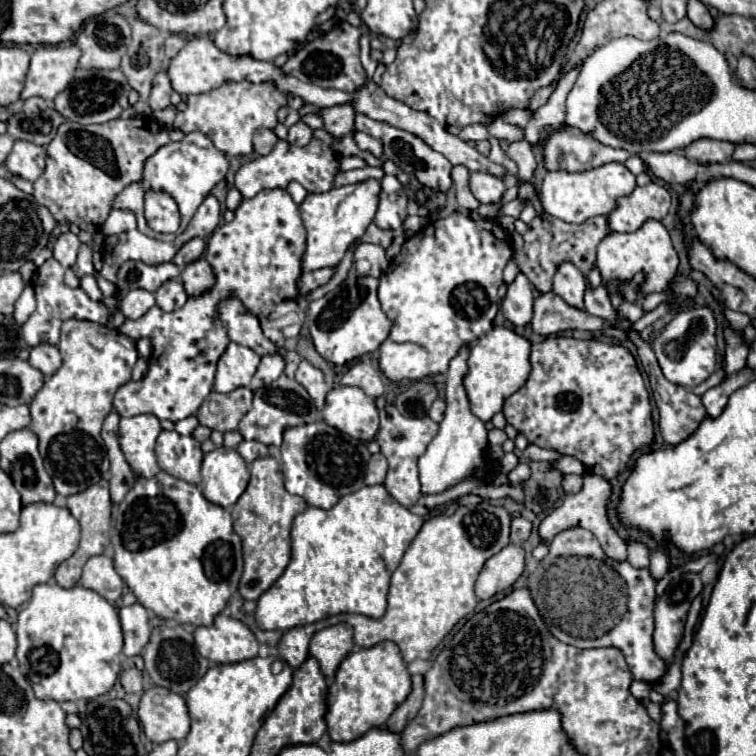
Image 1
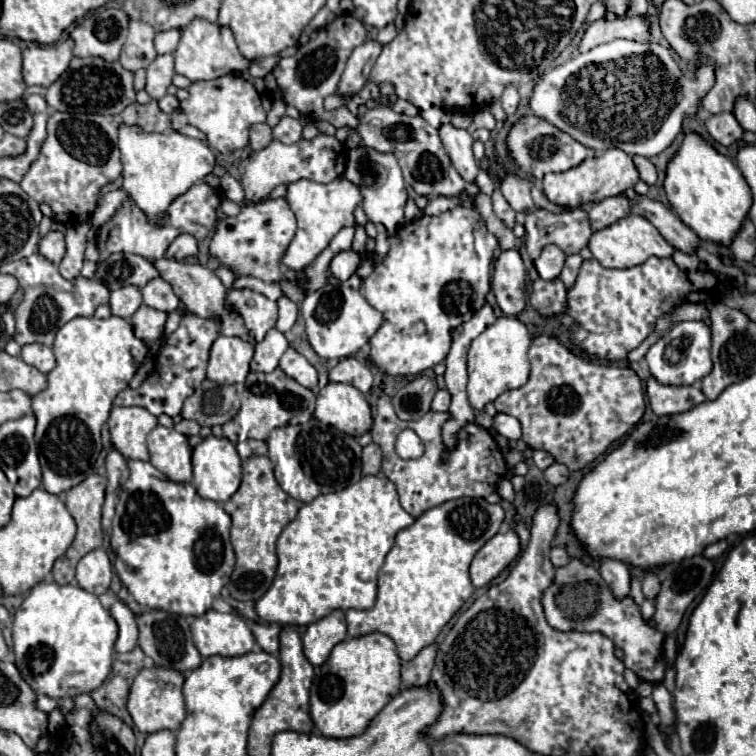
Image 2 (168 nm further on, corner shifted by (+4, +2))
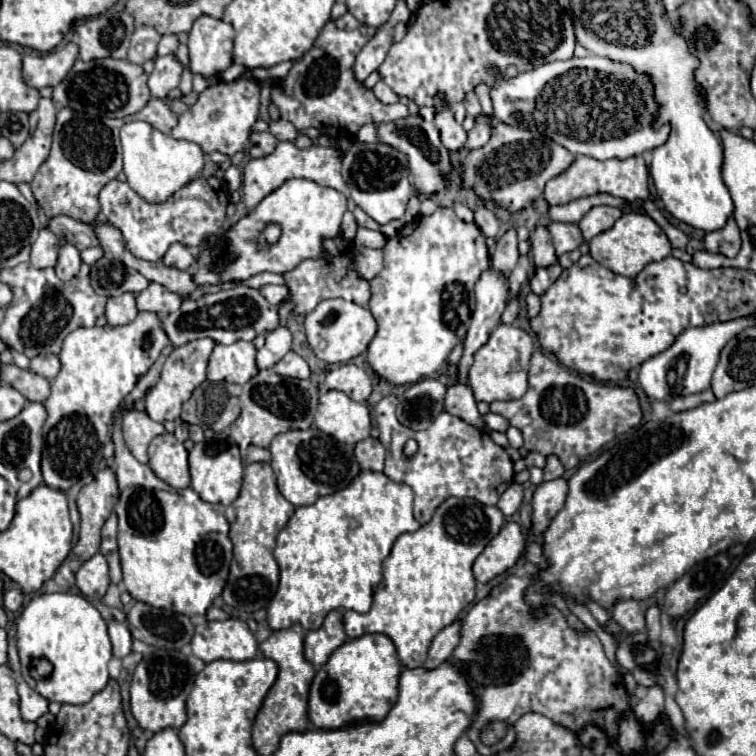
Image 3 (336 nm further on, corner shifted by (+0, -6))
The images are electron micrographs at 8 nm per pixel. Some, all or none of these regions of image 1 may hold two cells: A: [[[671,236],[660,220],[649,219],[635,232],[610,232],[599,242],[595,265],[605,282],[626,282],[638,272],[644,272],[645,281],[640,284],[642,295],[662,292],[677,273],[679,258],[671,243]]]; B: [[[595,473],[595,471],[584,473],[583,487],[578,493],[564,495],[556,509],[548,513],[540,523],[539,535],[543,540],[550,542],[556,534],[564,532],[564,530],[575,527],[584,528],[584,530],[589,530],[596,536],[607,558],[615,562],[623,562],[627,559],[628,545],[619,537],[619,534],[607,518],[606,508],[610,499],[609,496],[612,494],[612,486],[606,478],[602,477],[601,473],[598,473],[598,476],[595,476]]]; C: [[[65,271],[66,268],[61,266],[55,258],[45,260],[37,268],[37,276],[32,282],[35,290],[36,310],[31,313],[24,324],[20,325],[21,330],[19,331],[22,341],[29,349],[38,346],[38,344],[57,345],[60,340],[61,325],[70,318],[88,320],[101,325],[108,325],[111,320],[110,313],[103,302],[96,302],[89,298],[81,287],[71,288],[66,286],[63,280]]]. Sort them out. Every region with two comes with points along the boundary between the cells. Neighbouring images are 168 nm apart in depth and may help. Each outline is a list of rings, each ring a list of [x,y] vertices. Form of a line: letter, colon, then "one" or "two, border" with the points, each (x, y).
A: one
B: one
C: one

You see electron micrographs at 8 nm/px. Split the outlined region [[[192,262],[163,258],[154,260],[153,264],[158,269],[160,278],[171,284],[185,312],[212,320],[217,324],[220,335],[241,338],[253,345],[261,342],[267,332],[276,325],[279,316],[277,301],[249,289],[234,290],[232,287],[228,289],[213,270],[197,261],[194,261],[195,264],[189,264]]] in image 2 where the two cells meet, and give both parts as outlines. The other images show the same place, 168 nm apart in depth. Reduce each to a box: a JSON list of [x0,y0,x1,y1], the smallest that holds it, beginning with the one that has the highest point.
[[153,258,256,345],[227,289,279,343]]

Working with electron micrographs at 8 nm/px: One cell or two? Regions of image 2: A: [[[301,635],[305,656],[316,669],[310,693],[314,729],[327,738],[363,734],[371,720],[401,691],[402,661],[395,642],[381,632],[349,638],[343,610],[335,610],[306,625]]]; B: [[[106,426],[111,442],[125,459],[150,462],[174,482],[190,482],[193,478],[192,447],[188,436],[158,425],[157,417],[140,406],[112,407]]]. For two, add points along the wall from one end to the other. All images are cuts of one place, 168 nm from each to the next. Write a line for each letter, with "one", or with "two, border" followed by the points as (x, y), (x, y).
A: two, border (349, 638), (339, 642), (331, 650), (328, 657), (315, 668)
B: two, border (157, 424), (146, 437), (150, 461)

